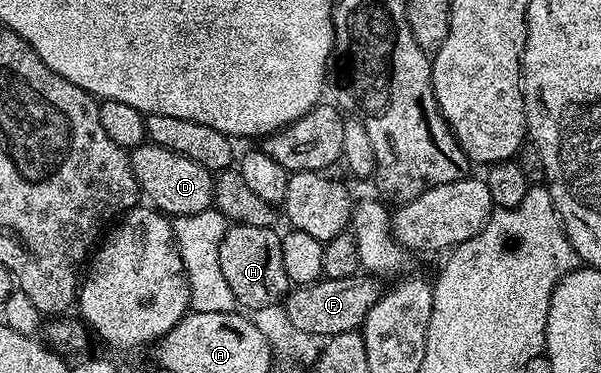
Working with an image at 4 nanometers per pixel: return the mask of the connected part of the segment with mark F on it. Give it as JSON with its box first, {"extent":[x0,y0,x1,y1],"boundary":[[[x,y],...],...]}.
{"extent":[284,274,383,338],"boundary":[[[357,274],[334,279],[323,278],[314,284],[295,287],[285,297],[284,307],[292,324],[302,331],[306,338],[312,338],[312,336],[329,338],[336,334],[361,329],[363,322],[366,321],[368,310],[372,310],[372,306],[376,306],[383,291],[383,281],[370,274]]]}

